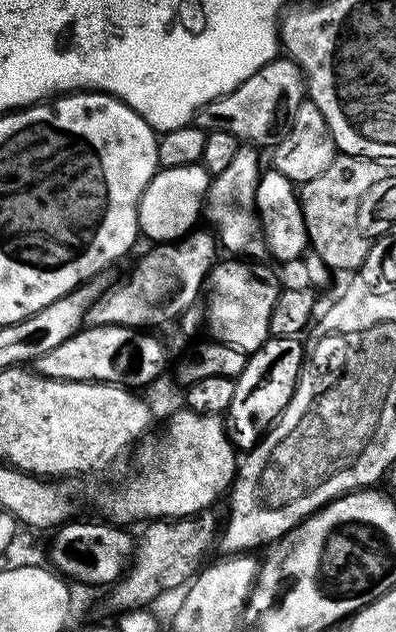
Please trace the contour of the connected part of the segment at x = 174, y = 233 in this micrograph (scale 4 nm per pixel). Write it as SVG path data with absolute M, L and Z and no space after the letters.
M202 165L169 166L160 169L151 183L143 189L139 198L139 229L142 237L152 238L151 242L174 243L192 229L191 225L204 209L209 175Z

